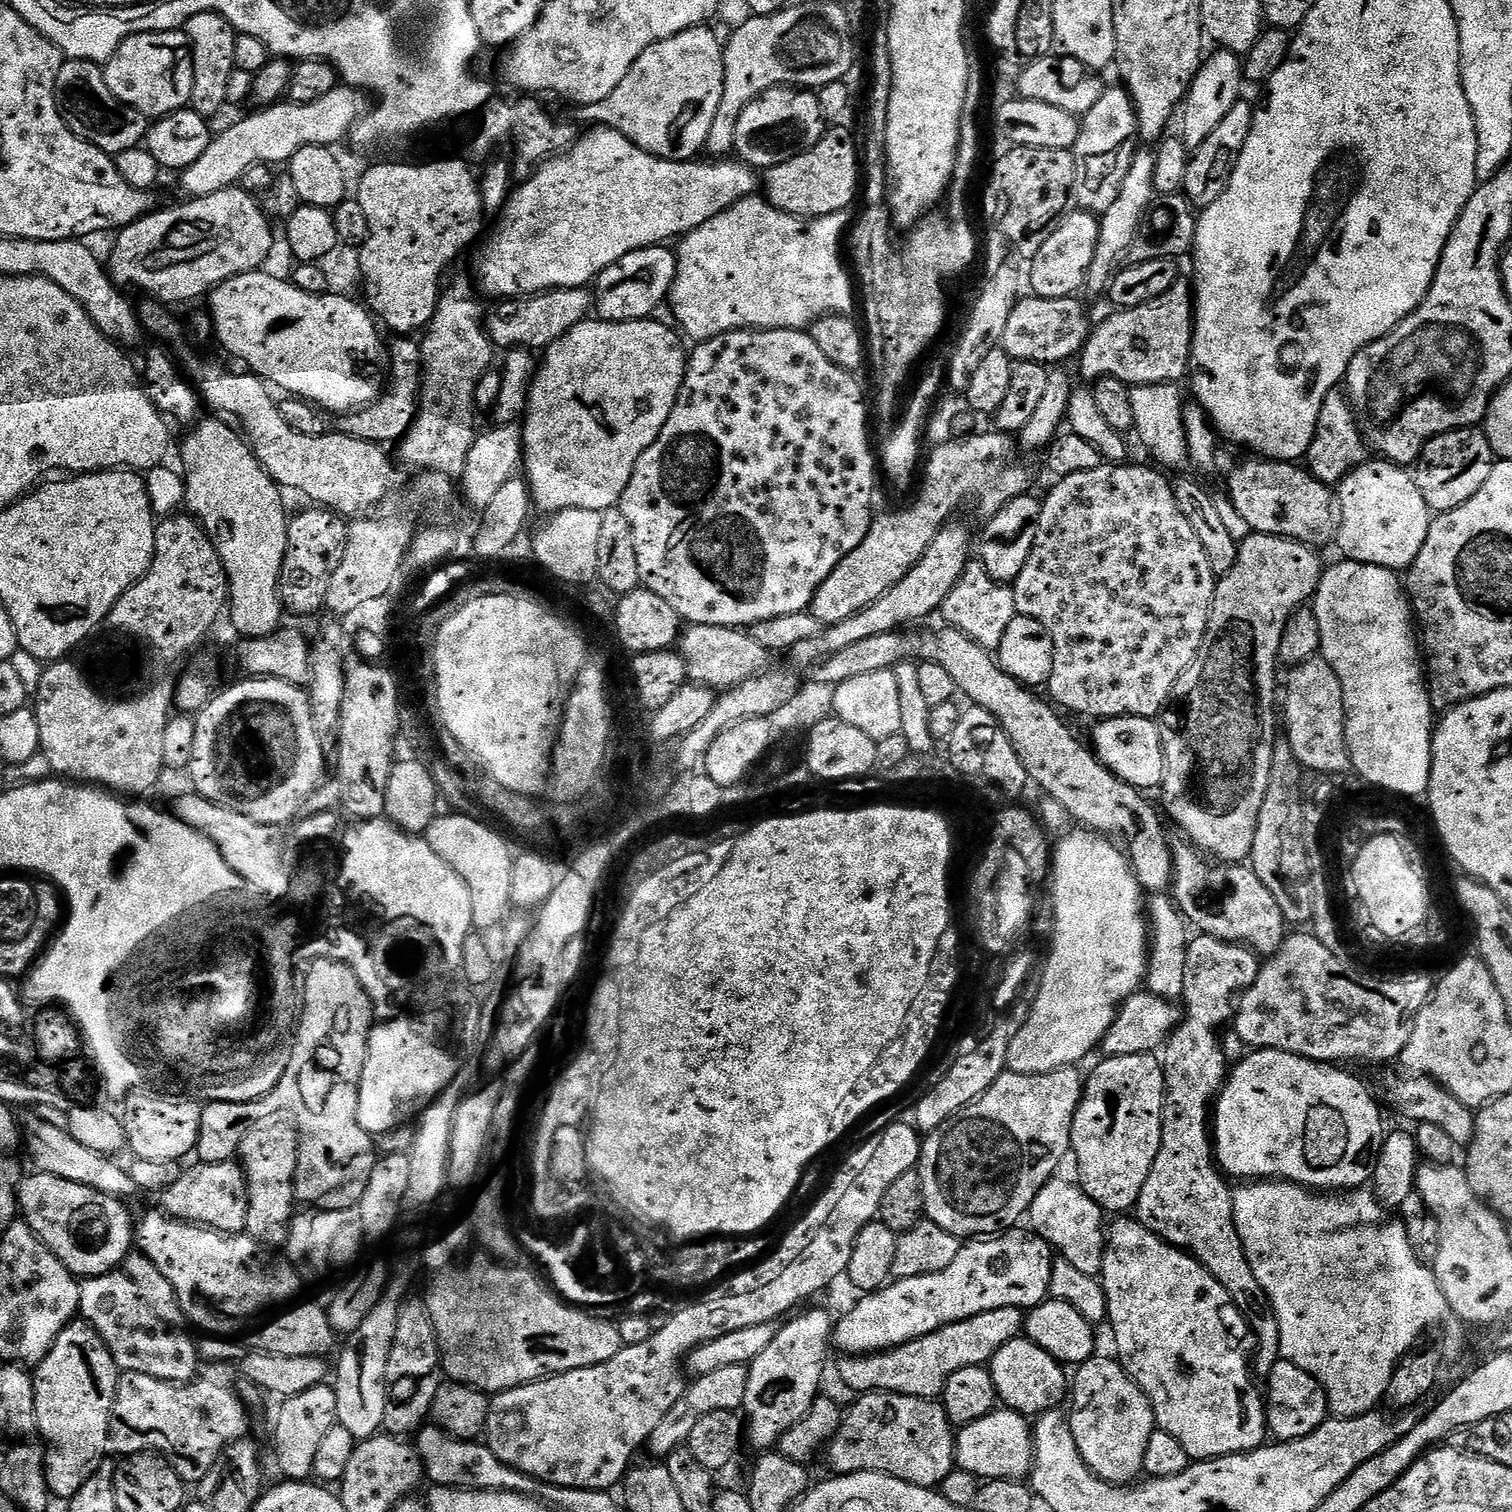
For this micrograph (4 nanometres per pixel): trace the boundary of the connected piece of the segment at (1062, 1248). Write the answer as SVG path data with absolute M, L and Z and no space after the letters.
M1050 1179L1040 1187L1034 1202L1028 1207L1026 1213L1027 1223L1032 1223L1029 1224L1031 1231L1041 1236L1058 1253L1059 1259L1070 1262L1070 1266L1075 1266L1082 1274L1099 1277L1104 1267L1106 1213L1098 1202L1094 1202L1088 1194L1080 1189L1079 1183L1072 1181L1071 1184L1068 1180L1060 1179Z

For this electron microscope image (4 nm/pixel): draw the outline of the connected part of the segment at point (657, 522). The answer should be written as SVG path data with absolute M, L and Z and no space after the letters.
M740 328L736 332L727 332L718 338L699 341L693 348L696 349L693 352L691 349L688 356L688 366L684 369L684 381L680 387L674 410L670 414L670 418L666 418L666 426L662 426L656 441L645 450L642 458L638 458L638 462L634 466L634 474L630 478L618 505L622 514L626 514L626 522L630 522L634 534L634 554L638 554L640 583L654 594L658 594L658 598L670 602L670 606L674 606L674 610L678 610L681 621L687 622L689 625L705 624L706 626L722 626L723 628L744 630L753 624L761 624L774 618L786 618L786 614L809 611L812 607L812 599L816 597L816 592L822 586L822 582L826 582L826 578L830 578L832 571L863 542L866 534L872 529L874 519L872 499L876 496L878 460L874 455L874 444L872 448L871 442L868 441L868 408L864 405L864 392L860 389L859 382L855 380L857 377L845 368L839 368L834 362L830 362L830 358L826 358L826 354L822 354L822 350L818 350L818 342L814 342L811 334L804 330L796 328L766 328L763 330Z

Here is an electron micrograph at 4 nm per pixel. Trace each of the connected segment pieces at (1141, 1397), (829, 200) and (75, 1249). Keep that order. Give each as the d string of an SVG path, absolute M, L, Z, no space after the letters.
M1093 1355L1075 1369L1076 1376L1074 1372L1070 1384L1072 1412L1067 1413L1068 1425L1086 1466L1090 1466L1094 1475L1117 1486L1128 1486L1144 1471L1146 1446L1150 1434L1157 1431L1156 1415L1152 1403L1128 1377L1119 1359L1100 1355Z
M829 127L812 148L767 169L762 188L768 203L791 216L811 218L843 212L852 199L857 199L856 140L852 128Z
M39 1170L33 1171L33 1176L25 1175L18 1189L18 1208L23 1219L33 1232L40 1237L41 1242L48 1247L63 1262L72 1275L77 1278L104 1276L120 1264L134 1248L134 1216L128 1213L123 1199L111 1196L105 1192L84 1186L78 1182L70 1182L66 1178L58 1178L54 1174L46 1174Z

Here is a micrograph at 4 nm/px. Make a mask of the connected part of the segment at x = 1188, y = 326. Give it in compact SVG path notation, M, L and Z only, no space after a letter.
M1180 278L1176 284L1170 286L1162 295L1146 301L1136 308L1125 308L1113 311L1114 314L1105 324L1091 329L1087 342L1079 353L1080 370L1078 372L1088 379L1088 382L1103 380L1106 376L1113 376L1129 386L1141 384L1171 384L1180 382L1190 372L1190 349L1192 346L1192 326L1194 323L1194 288Z

